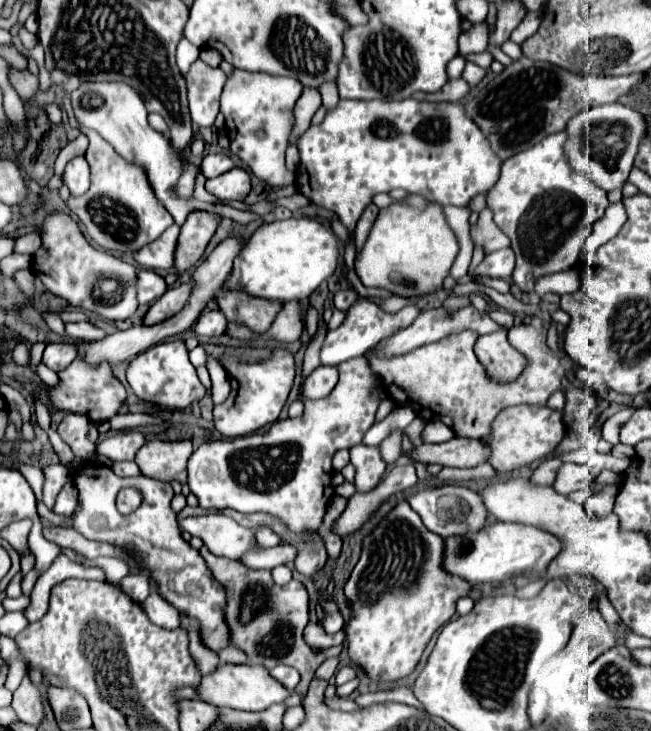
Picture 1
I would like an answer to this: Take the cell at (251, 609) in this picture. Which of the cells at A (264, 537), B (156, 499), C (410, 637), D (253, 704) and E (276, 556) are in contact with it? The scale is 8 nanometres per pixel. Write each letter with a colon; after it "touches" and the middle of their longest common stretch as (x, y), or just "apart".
A: apart
B: touches (225, 591)
C: touches (303, 636)
D: touches (259, 665)
E: touches (253, 568)

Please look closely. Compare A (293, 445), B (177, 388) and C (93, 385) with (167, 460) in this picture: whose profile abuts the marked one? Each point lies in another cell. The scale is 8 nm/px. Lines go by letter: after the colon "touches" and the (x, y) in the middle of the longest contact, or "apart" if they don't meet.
A: touches (186, 465)
B: apart
C: apart

